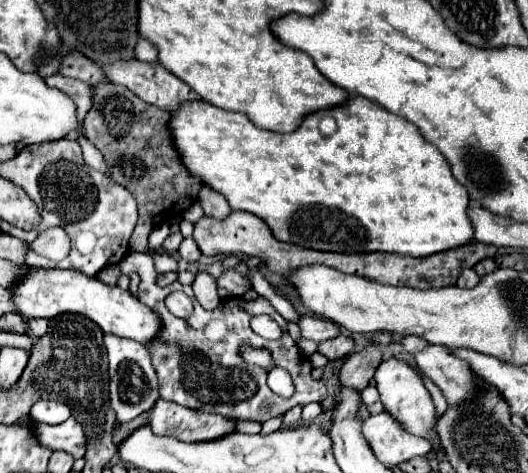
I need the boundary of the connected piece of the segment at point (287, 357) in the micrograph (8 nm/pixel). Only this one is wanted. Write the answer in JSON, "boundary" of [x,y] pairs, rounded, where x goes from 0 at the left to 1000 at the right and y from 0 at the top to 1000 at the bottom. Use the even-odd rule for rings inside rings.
{"boundary":[[[244,533],[239,541],[225,556],[229,575],[237,581],[258,577],[267,586],[263,632],[294,649],[294,658],[301,658],[309,674],[309,708],[301,708],[301,717],[294,717],[294,725],[282,729],[290,776],[301,793],[305,844],[328,848],[358,865],[377,865],[388,873],[415,873],[438,886],[475,886],[475,890],[506,890],[513,882],[532,882],[540,869],[547,869],[559,856],[581,856],[589,848],[608,852],[616,844],[619,835],[616,805],[608,801],[597,805],[589,797],[589,780],[593,780],[589,767],[581,763],[578,751],[570,755],[563,725],[551,717],[544,700],[536,700],[532,717],[506,721],[487,704],[479,704],[479,696],[472,691],[475,670],[502,662],[513,666],[536,696],[544,696],[544,679],[517,653],[517,645],[502,628],[487,628],[483,636],[434,628],[419,649],[407,649],[403,658],[369,649],[358,674],[339,674],[313,649],[313,628],[324,619],[324,611],[320,607],[305,611],[294,598],[297,573],[288,543],[263,533]],[[464,725],[513,742],[521,774],[536,778],[540,772],[559,814],[559,831],[547,844],[521,835],[506,818],[502,780],[460,763],[453,746],[456,746],[456,729]]]}

